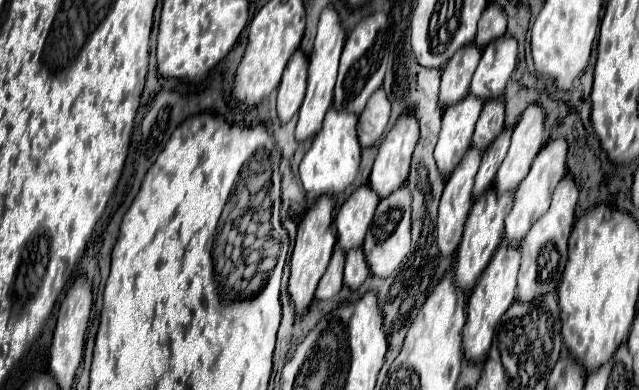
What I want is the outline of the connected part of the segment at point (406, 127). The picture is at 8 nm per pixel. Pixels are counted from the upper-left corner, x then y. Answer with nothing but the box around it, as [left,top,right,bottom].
[369,113,417,197]

